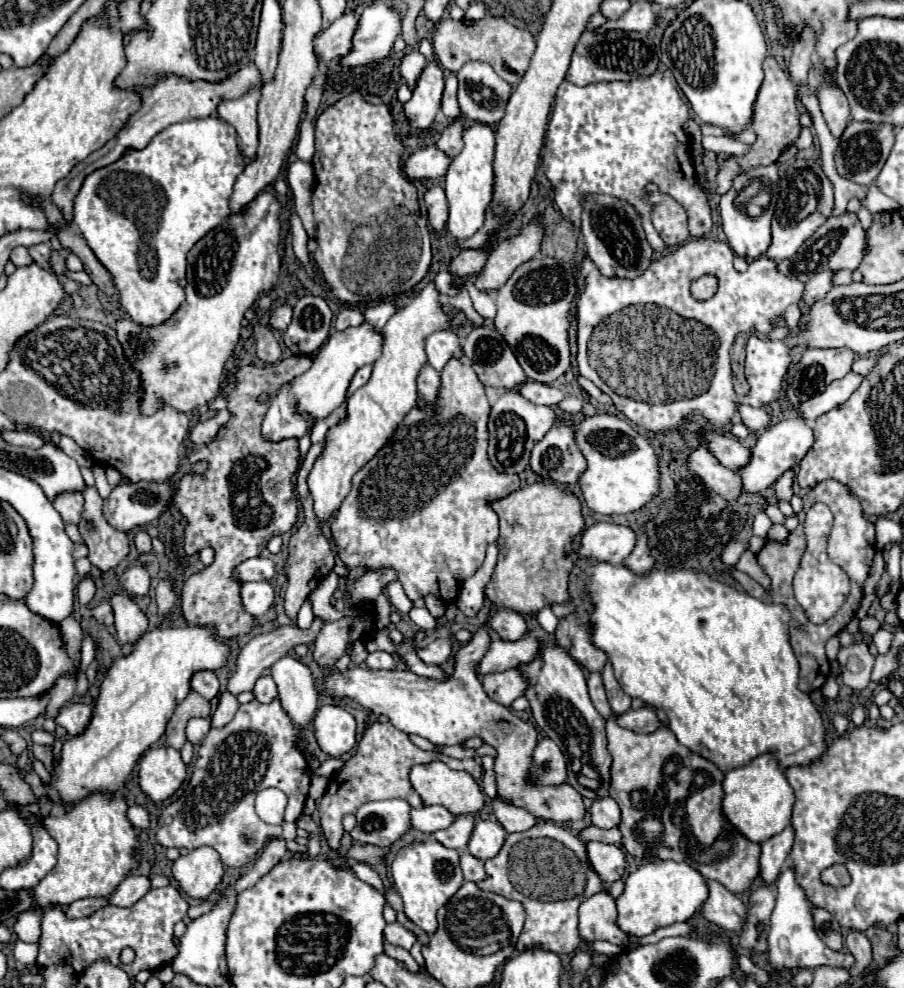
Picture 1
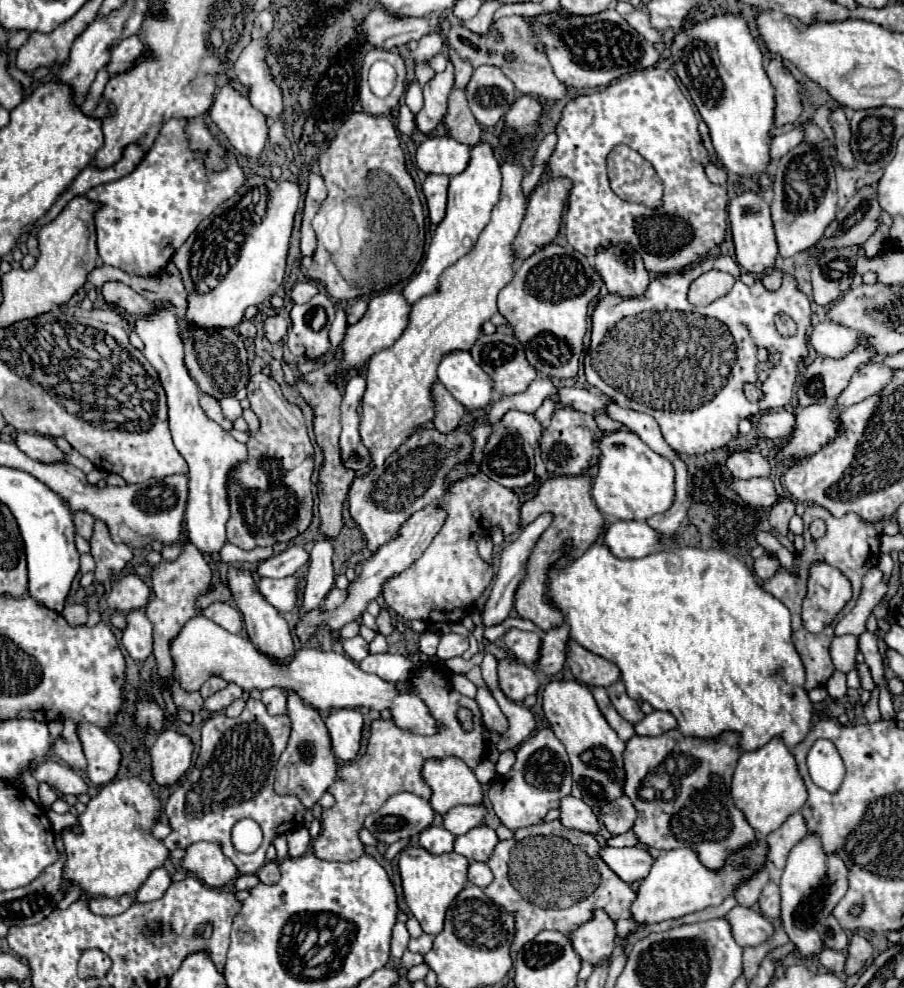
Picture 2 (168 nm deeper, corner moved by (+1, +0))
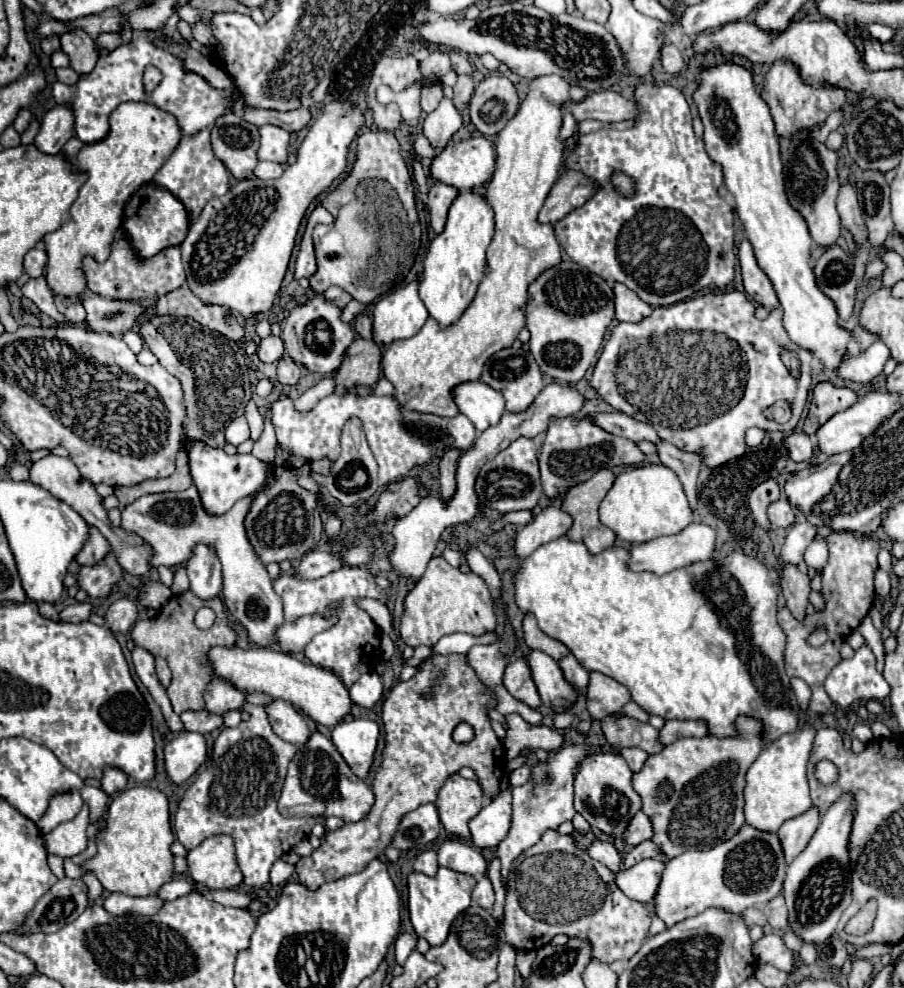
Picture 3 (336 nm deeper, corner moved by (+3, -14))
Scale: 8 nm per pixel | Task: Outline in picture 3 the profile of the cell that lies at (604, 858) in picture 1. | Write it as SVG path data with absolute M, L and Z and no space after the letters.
M643 859L631 869L623 869L615 875L617 887L631 899L641 903L651 903L657 887L661 883L661 875L665 869L665 861L661 859Z

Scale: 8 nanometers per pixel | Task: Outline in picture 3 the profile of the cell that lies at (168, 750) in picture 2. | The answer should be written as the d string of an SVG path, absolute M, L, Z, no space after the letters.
M181 731L165 747L165 769L173 783L187 781L207 759L205 735L195 731Z

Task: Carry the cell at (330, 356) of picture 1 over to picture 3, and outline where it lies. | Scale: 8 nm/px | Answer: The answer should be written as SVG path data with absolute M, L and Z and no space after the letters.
M411 281L397 291L383 295L373 311L373 339L377 343L393 343L401 337L413 337L429 313L417 293L419 281Z

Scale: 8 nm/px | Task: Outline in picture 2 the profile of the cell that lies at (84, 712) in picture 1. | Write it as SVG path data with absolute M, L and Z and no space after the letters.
M79 723L77 735L83 743L83 753L87 757L89 779L97 785L109 783L117 775L121 763L119 747L93 723Z

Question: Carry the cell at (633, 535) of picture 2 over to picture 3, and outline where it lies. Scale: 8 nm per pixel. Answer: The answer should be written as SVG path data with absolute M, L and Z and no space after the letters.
M691 523L685 531L681 531L681 535L673 535L673 539L669 537L653 539L653 543L631 545L629 551L631 551L629 567L633 571L653 571L657 575L665 575L677 567L685 567L689 563L711 559L715 551L715 529L705 523Z

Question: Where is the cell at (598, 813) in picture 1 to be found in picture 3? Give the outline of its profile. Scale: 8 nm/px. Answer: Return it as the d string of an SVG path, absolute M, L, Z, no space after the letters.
M639 811L639 813L633 817L633 823L629 823L623 839L625 839L625 843L629 843L629 845L639 845L639 843L643 843L643 841L647 841L647 839L651 839L651 837L653 837L651 819L649 819L643 811Z

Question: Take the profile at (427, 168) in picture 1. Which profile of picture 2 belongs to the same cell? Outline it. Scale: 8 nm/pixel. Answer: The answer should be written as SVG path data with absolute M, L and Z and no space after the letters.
M429 137L417 147L417 167L431 175L459 175L469 161L471 147L457 143L451 137Z

